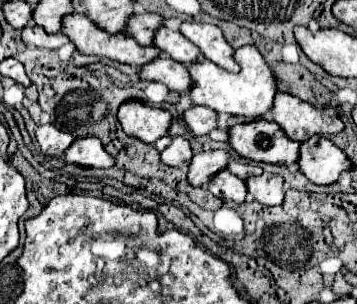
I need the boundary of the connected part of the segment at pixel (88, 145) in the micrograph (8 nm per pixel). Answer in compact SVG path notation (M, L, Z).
M86 137L86 139L76 139L72 147L64 153L66 163L74 163L80 167L114 167L114 157L104 151L102 143L98 137Z

